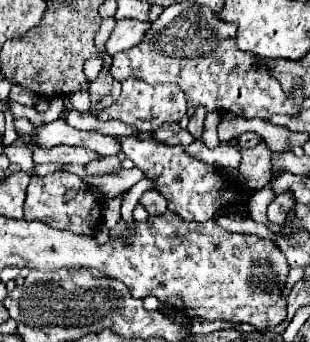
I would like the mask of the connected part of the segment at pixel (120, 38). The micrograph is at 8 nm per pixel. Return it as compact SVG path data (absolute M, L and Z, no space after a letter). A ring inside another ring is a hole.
M116 20L116 26L112 30L112 36L106 44L108 54L114 56L116 52L122 52L126 48L132 48L134 44L142 42L142 36L146 34L146 28L150 28L150 22L138 22L138 20Z

